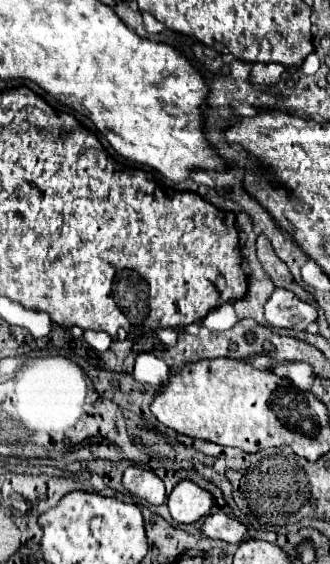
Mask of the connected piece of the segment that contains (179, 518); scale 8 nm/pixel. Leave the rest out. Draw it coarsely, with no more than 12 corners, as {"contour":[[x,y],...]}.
{"contour":[[191,479],[169,493],[177,523],[195,523],[215,507],[215,497]]}

